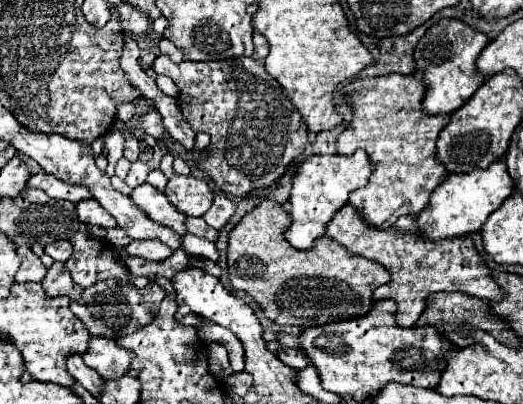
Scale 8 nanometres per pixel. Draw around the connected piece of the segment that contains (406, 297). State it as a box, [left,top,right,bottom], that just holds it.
[326,204,504,326]

